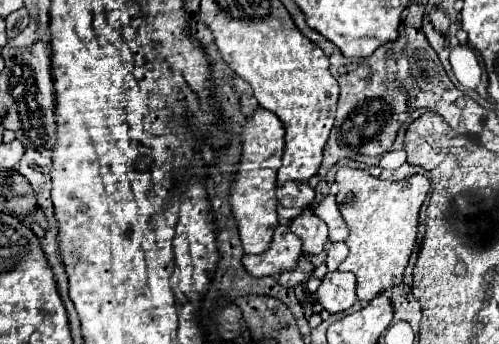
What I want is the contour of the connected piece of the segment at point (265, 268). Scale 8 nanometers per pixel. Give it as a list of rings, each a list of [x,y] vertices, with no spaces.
[[[279,224],[273,232],[269,248],[261,254],[243,254],[241,262],[249,274],[261,278],[261,276],[275,276],[283,270],[293,268],[299,256],[301,256],[299,236],[291,232],[289,224]]]

